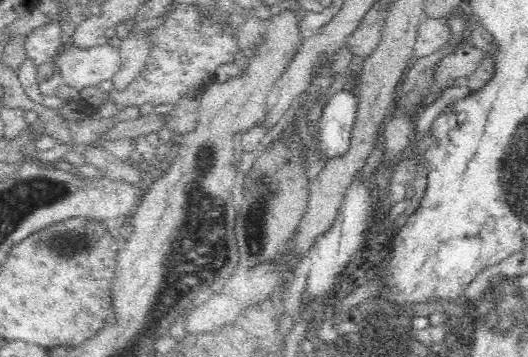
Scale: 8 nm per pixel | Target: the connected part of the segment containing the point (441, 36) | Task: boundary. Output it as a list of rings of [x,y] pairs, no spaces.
[[[448,17],[439,19],[425,18],[417,30],[416,42],[414,42],[414,54],[418,58],[432,55],[433,52],[442,50],[452,36]]]

